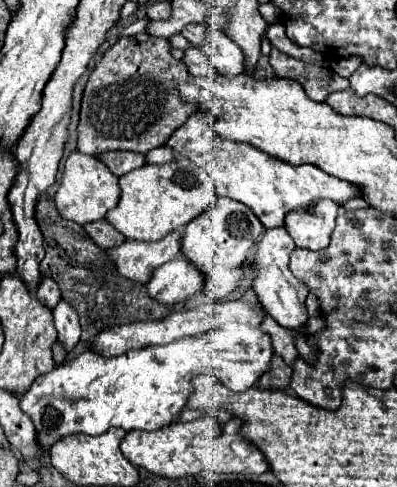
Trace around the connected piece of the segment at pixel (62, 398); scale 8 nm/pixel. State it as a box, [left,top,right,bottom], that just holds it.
[20,322,272,452]

